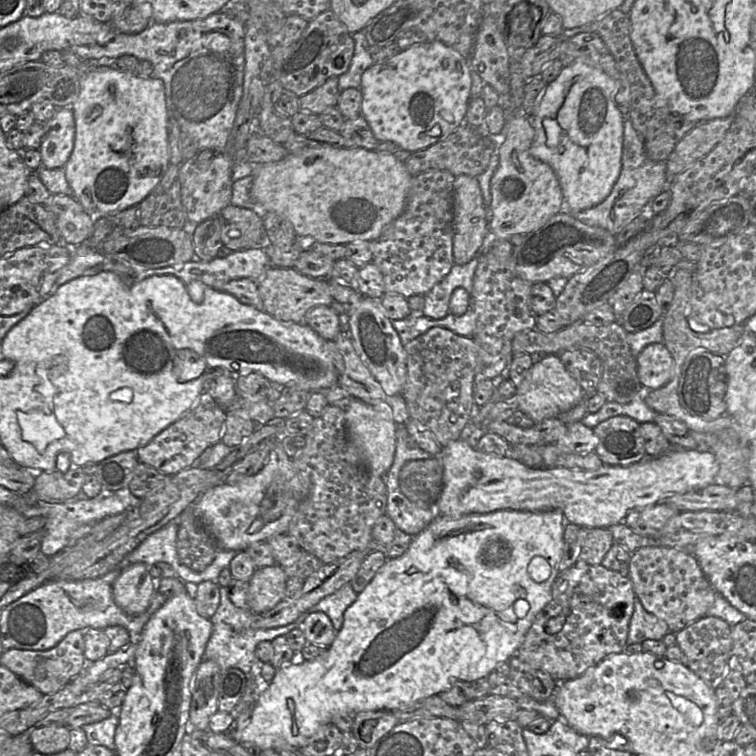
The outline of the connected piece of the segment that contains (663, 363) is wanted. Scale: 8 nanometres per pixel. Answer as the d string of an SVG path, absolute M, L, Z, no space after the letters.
M652 343L637 357L637 372L646 390L666 386L673 378L673 357L664 343Z

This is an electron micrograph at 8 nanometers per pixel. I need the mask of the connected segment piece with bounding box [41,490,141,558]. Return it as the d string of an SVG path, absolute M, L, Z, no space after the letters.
M127 490L123 491L121 495L103 492L93 499L79 497L62 503L49 503L49 511L46 512L45 516L46 524L43 527L41 553L49 558L53 557L78 539L86 536L95 523L107 517L120 514L130 506L137 506L140 501L141 499L137 499L128 493Z

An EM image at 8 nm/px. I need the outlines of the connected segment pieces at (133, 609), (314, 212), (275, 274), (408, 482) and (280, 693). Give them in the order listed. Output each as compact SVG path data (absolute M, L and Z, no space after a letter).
M132 564L125 568L113 582L114 601L126 614L140 615L151 603L155 583L147 565Z
M309 147L299 153L290 153L284 159L261 165L254 165L253 181L250 195L253 202L264 212L274 212L288 219L298 236L312 236L316 241L326 244L348 244L356 241L372 241L378 238L383 230L401 215L405 208L406 197L412 180L405 164L399 161L394 154L380 153L376 150L367 150L361 147Z
M271 266L259 280L263 311L282 322L304 323L307 312L316 306L330 306L334 301L328 279L313 279L294 268Z
M440 456L411 460L399 474L401 492L419 505L435 505L443 487L443 464Z
M499 510L486 514L469 514L459 518L438 515L423 531L414 536L403 555L387 559L370 583L358 594L357 599L345 610L343 625L325 654L313 660L296 659L276 670L268 688L256 700L248 724L242 731L233 731L232 738L240 744L252 743L261 750L276 749L285 745L301 748L310 743L310 737L322 725L332 722L332 717L337 713L404 709L419 700L450 689L456 682L473 682L487 678L498 664L508 662L516 654L536 615L551 601L552 586L559 576L566 523L560 510L541 512Z

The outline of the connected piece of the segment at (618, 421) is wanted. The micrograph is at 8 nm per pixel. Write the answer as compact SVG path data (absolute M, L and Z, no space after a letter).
M615 416L593 428L598 437L596 454L606 465L629 466L649 457L640 423L627 416Z

